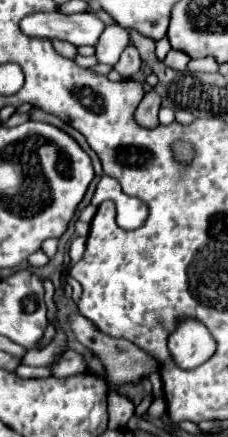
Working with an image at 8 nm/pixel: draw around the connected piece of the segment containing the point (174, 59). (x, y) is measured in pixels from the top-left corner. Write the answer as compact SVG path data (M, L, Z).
M171 50L167 54L167 58L165 58L165 64L169 68L173 68L173 70L179 70L179 72L183 72L187 68L187 62L189 62L189 56L183 54L183 52L179 52L179 50Z

